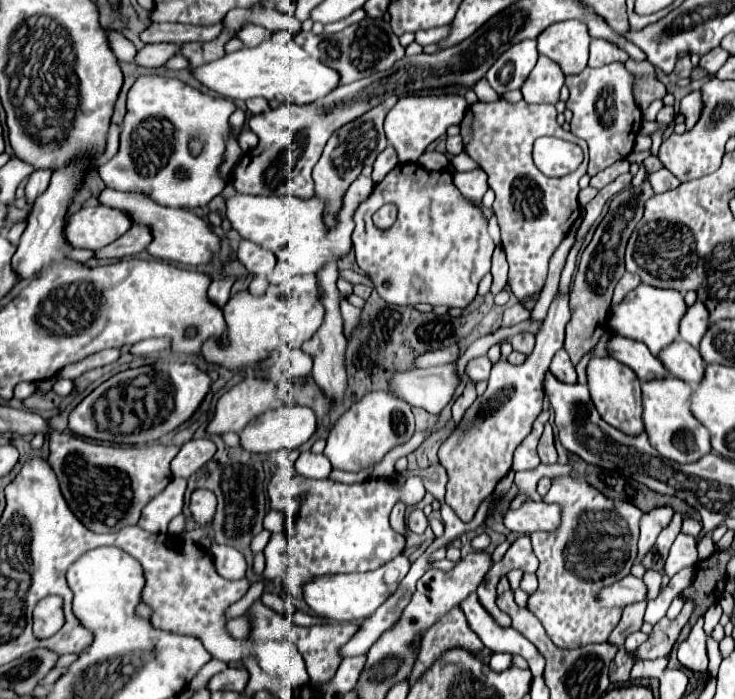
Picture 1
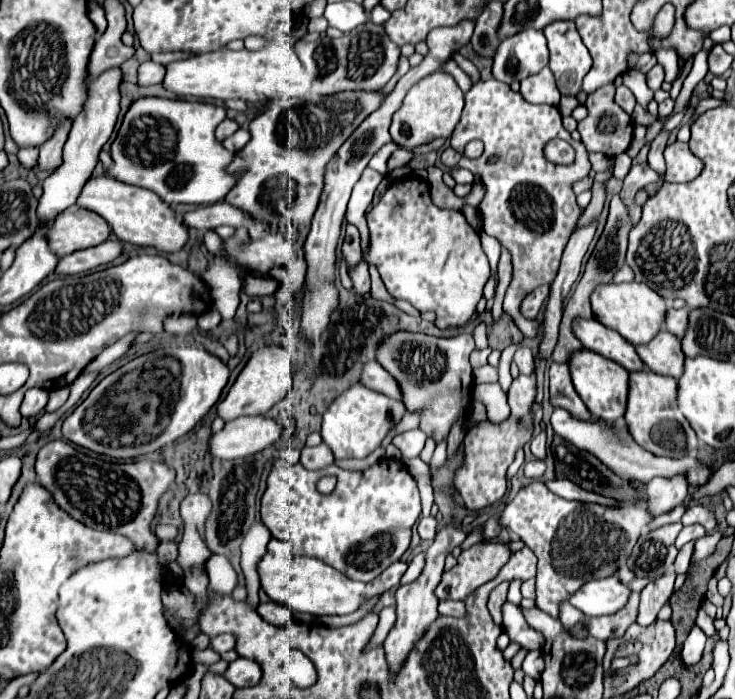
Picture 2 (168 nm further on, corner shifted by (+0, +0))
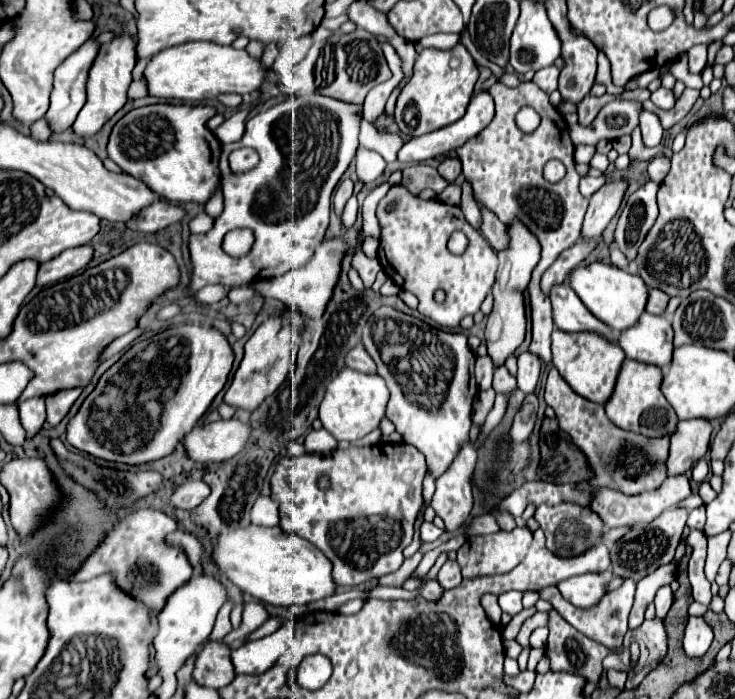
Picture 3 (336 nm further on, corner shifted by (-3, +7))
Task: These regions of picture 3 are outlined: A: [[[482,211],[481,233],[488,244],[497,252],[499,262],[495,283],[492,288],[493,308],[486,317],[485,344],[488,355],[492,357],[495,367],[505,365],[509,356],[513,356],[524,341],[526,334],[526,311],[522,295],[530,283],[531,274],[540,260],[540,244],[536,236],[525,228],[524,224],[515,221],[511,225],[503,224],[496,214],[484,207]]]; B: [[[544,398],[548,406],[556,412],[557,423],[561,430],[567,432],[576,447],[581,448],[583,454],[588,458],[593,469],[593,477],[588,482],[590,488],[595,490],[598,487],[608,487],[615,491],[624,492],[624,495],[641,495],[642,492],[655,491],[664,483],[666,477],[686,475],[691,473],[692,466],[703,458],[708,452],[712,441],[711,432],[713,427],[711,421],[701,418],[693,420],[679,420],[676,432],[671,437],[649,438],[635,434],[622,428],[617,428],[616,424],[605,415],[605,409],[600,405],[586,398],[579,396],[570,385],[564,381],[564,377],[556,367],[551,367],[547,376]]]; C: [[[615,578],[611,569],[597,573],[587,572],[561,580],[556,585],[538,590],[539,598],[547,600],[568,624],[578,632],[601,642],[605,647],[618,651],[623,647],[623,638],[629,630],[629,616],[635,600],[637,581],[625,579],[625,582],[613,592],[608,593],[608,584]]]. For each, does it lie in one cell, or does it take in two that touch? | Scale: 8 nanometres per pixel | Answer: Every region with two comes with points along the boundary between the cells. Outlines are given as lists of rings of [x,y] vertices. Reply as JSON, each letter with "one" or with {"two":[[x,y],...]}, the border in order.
{"A":{"two":[[507,225],[508,246],[497,253]]},"B":{"two":[[670,437],[668,452],[664,462],[667,476]]},"C":{"two":[[556,585],[564,598],[580,608],[596,605],[607,593]]}}

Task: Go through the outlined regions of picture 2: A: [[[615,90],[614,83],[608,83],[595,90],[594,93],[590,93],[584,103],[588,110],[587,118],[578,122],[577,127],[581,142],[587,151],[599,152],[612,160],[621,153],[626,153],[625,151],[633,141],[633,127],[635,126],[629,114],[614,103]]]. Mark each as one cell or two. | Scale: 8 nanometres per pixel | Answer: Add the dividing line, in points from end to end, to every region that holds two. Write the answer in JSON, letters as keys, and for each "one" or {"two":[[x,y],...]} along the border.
{"A":"one"}

